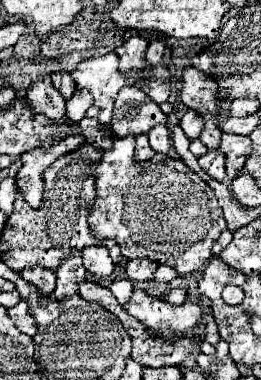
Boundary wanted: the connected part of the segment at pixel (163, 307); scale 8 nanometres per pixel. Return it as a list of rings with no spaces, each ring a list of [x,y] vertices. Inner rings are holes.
[[[133,289],[123,309],[129,315],[137,317],[141,323],[149,325],[149,331],[159,335],[165,335],[165,331],[187,333],[203,319],[203,309],[199,303],[171,305],[167,301],[147,295],[143,289]]]

